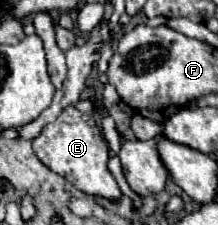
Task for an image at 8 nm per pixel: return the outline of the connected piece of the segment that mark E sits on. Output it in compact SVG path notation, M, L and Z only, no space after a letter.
M68 106L54 122L50 122L50 126L46 126L46 130L42 130L38 138L34 138L32 148L44 166L64 176L80 192L100 196L108 202L120 202L122 192L112 172L108 170L108 144L102 136L102 130L96 120L82 114L74 106Z

